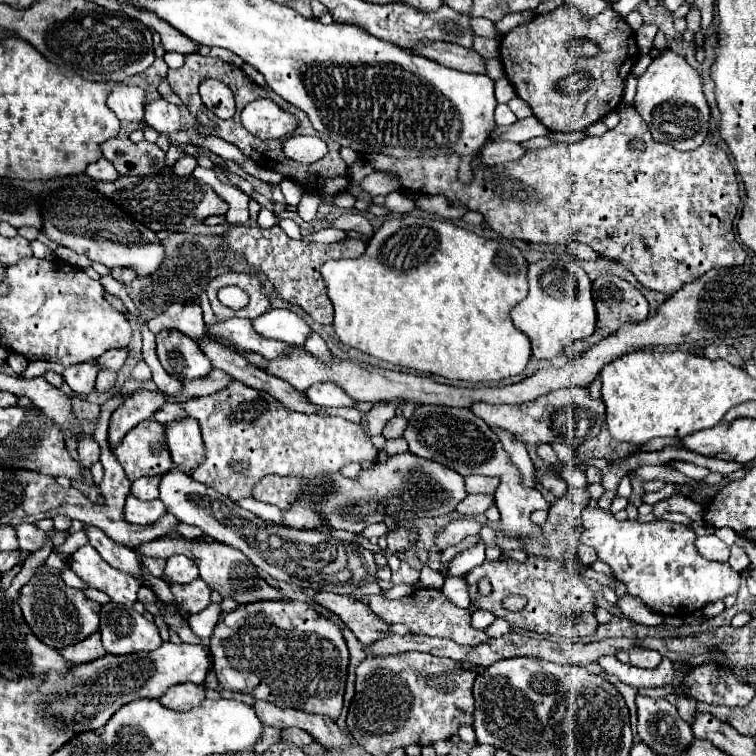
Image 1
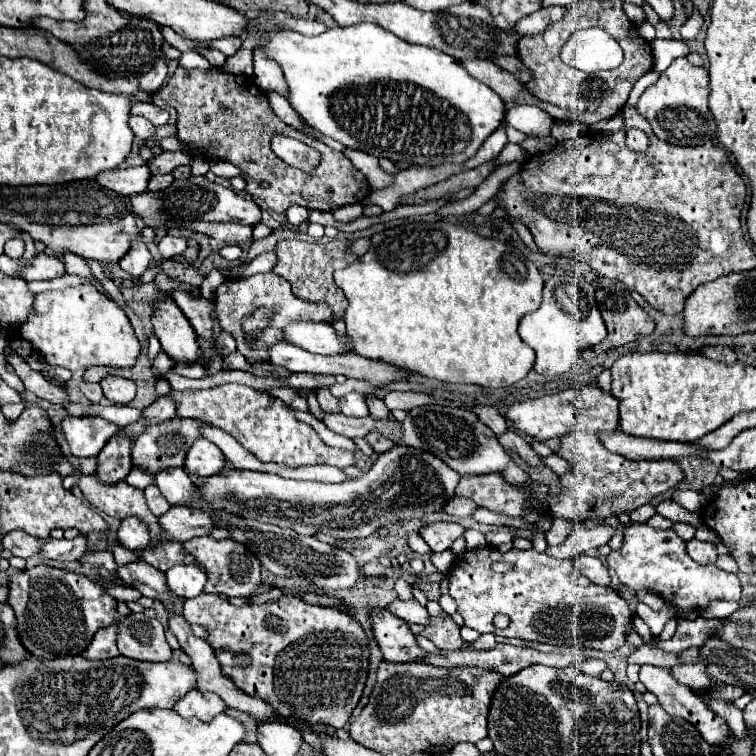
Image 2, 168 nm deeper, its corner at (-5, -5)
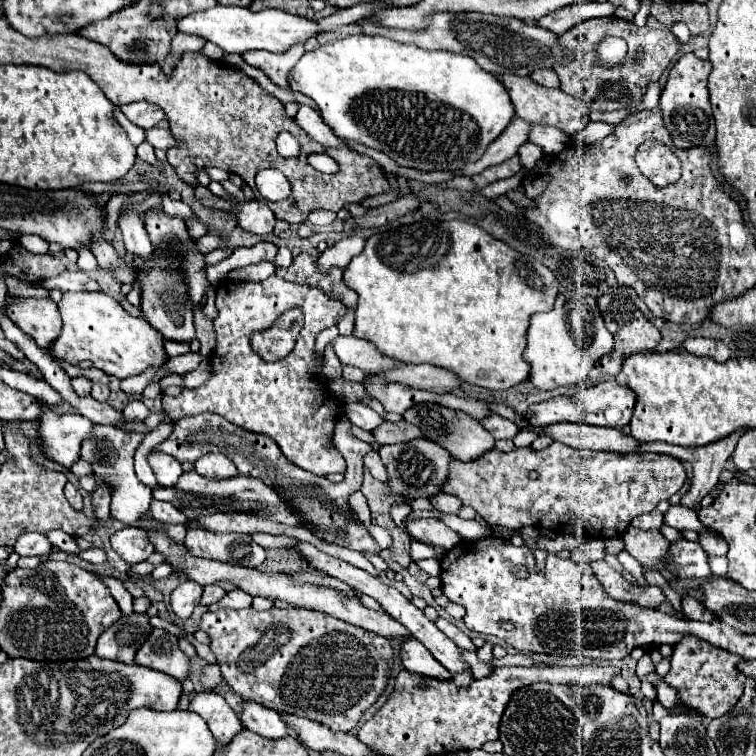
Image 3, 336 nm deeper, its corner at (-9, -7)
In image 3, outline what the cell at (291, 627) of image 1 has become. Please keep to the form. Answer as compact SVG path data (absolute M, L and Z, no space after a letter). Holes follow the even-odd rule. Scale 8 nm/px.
M217 609L207 611L201 629L211 637L211 651L217 657L223 679L243 699L257 701L279 713L307 717L327 725L335 733L349 733L363 713L385 691L393 665L393 645L381 635L373 635L357 625L309 609Z

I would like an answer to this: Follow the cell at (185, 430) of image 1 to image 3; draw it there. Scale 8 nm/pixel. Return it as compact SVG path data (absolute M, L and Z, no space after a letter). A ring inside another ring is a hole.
M209 453L197 459L195 471L207 479L231 479L237 475L237 467L233 467L233 461L217 453Z

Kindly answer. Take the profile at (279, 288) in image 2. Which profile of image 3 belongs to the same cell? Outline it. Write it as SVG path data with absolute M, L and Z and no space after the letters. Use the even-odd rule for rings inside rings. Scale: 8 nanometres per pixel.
M271 275L259 283L223 281L217 285L217 309L219 317L213 321L217 345L209 361L211 379L195 389L183 389L177 397L163 397L163 409L171 421L205 411L217 413L247 431L269 435L281 447L283 455L305 471L315 475L345 473L345 459L337 449L327 445L339 419L341 401L331 395L329 381L323 375L323 359L315 355L317 335L345 315L345 305L327 299L317 287L297 285ZM295 307L303 311L303 329L295 349L281 361L265 363L251 349L251 335L269 329L281 313Z

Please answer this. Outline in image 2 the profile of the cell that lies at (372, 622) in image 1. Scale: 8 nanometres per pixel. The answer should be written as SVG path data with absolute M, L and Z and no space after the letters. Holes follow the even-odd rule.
M373 607L369 611L373 637L383 653L385 661L413 661L413 657L421 657L421 649L415 643L415 635L409 631L409 625L395 617L387 609Z

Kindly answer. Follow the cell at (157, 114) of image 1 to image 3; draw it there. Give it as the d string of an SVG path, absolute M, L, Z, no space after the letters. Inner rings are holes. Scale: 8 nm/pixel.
M137 101L137 103L127 103L121 105L121 111L125 113L125 117L135 123L141 129L151 129L155 127L161 119L165 119L165 113L159 105L151 105L147 101Z

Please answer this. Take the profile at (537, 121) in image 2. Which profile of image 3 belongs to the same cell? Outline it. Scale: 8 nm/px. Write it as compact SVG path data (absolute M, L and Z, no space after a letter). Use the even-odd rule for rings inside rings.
M533 123L531 131L529 131L529 141L539 145L547 155L559 155L565 149L567 135L563 135L563 131L555 129L555 127Z

